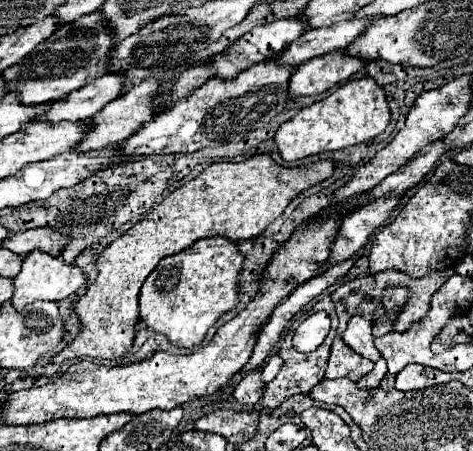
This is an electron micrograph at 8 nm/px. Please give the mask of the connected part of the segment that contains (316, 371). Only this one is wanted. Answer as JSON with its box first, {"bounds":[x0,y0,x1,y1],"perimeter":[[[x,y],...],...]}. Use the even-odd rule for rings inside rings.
{"bounds":[263,327,335,409],"perimeter":[[[331,327],[323,345],[319,345],[315,351],[299,353],[299,351],[293,351],[291,335],[287,333],[279,347],[283,367],[277,373],[277,377],[267,385],[263,395],[263,405],[273,409],[273,407],[279,407],[283,399],[295,393],[309,393],[325,375],[333,337],[335,337],[335,327]]]}

